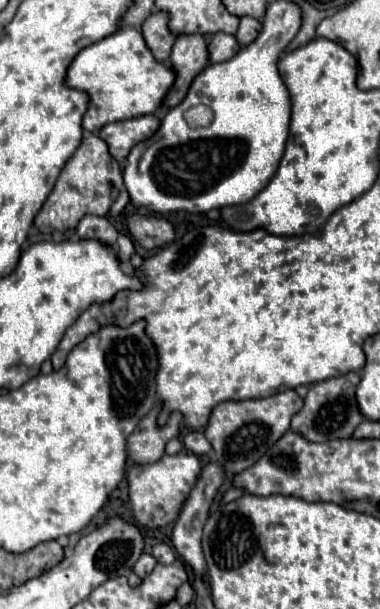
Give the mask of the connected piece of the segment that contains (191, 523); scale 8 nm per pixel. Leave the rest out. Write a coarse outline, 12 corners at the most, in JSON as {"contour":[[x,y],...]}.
{"contour":[[209,463],[175,521],[171,543],[197,577],[207,573],[201,531],[223,483]]}

